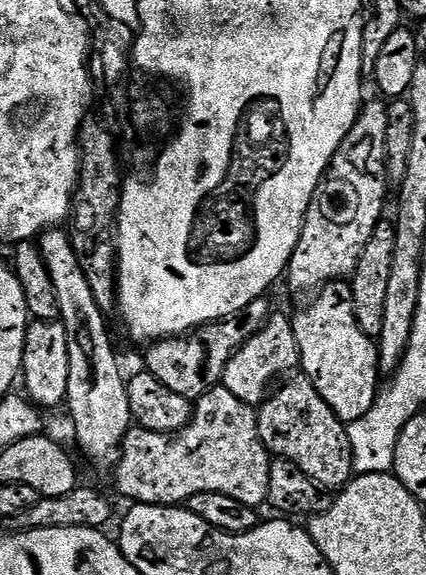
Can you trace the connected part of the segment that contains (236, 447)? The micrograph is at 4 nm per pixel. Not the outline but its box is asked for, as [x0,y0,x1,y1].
[112,385,271,509]

